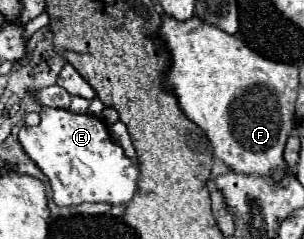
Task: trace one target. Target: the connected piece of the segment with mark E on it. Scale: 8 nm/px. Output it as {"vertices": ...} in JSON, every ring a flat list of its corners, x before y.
{"vertices":[[43,109,39,125,21,127,19,141,25,153,47,175,59,207,73,207,85,201,127,205,137,189,137,163,127,159,123,149,113,143,107,123,99,117,67,109]]}

